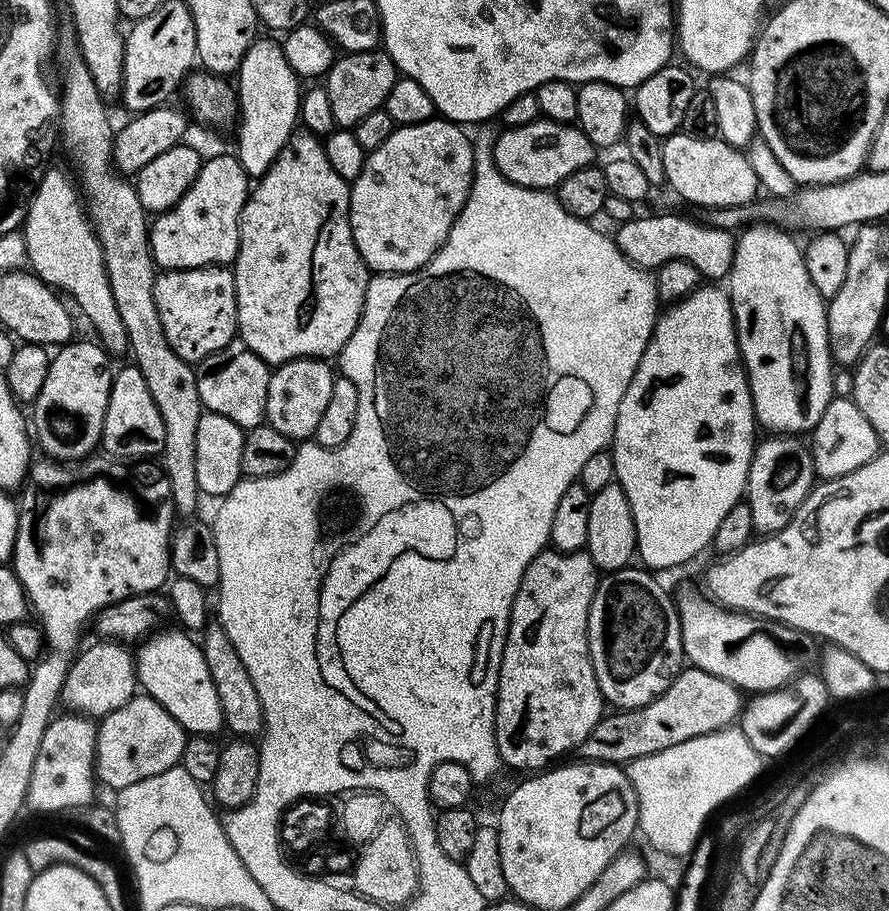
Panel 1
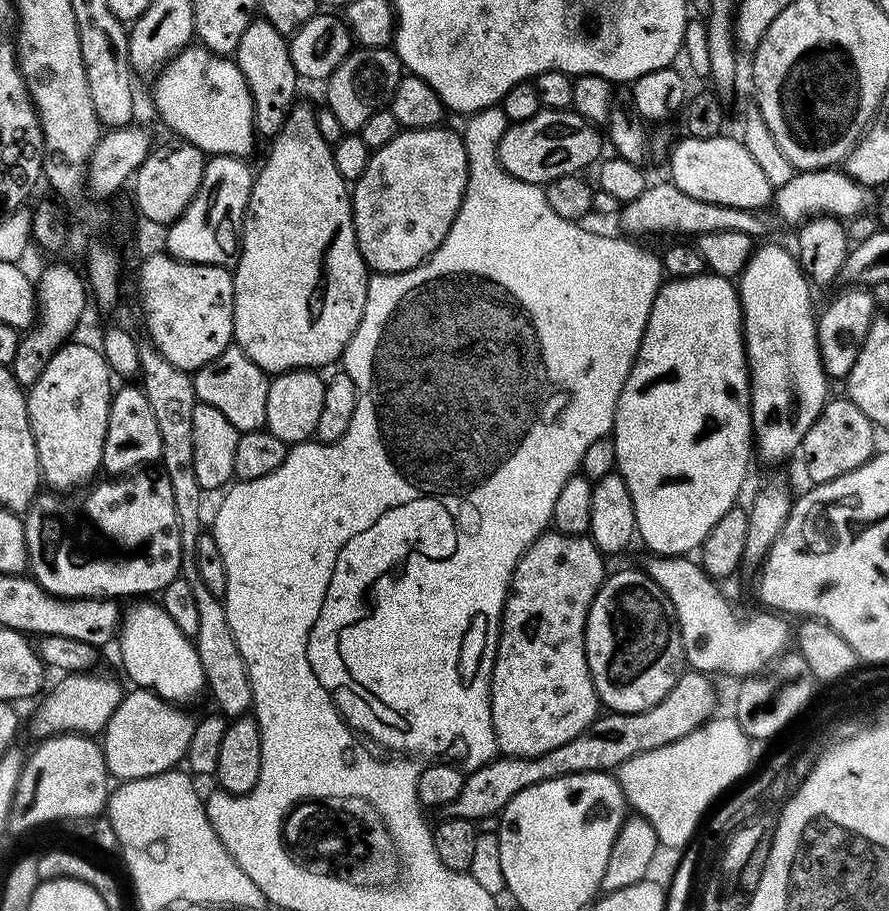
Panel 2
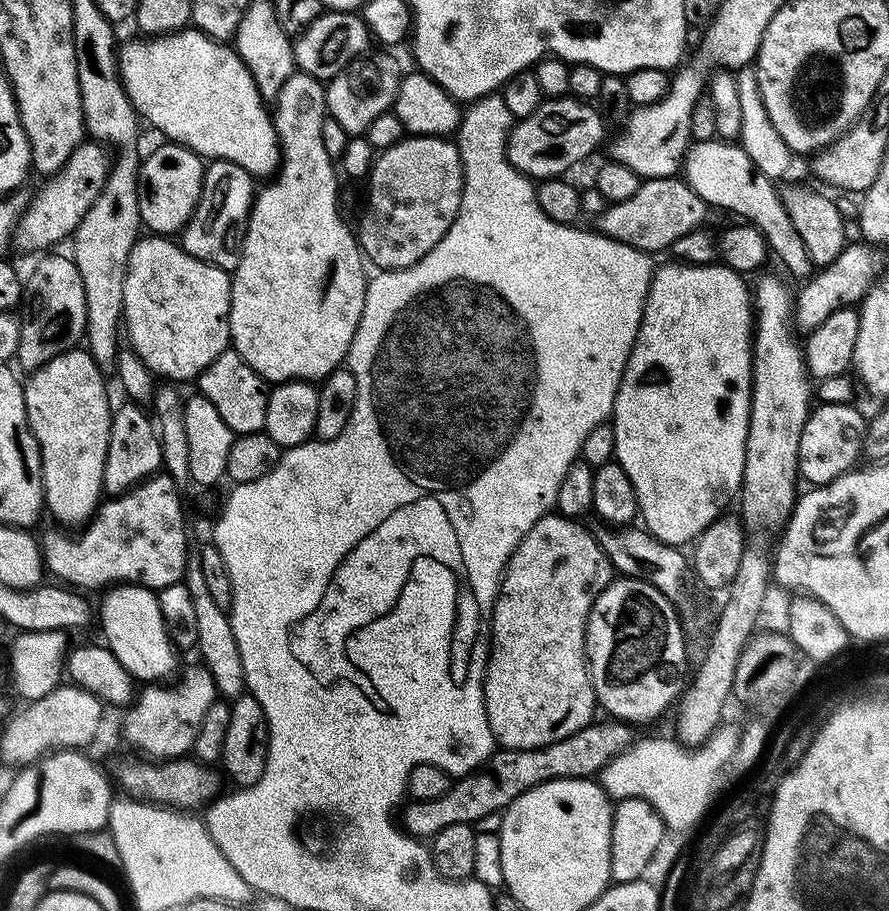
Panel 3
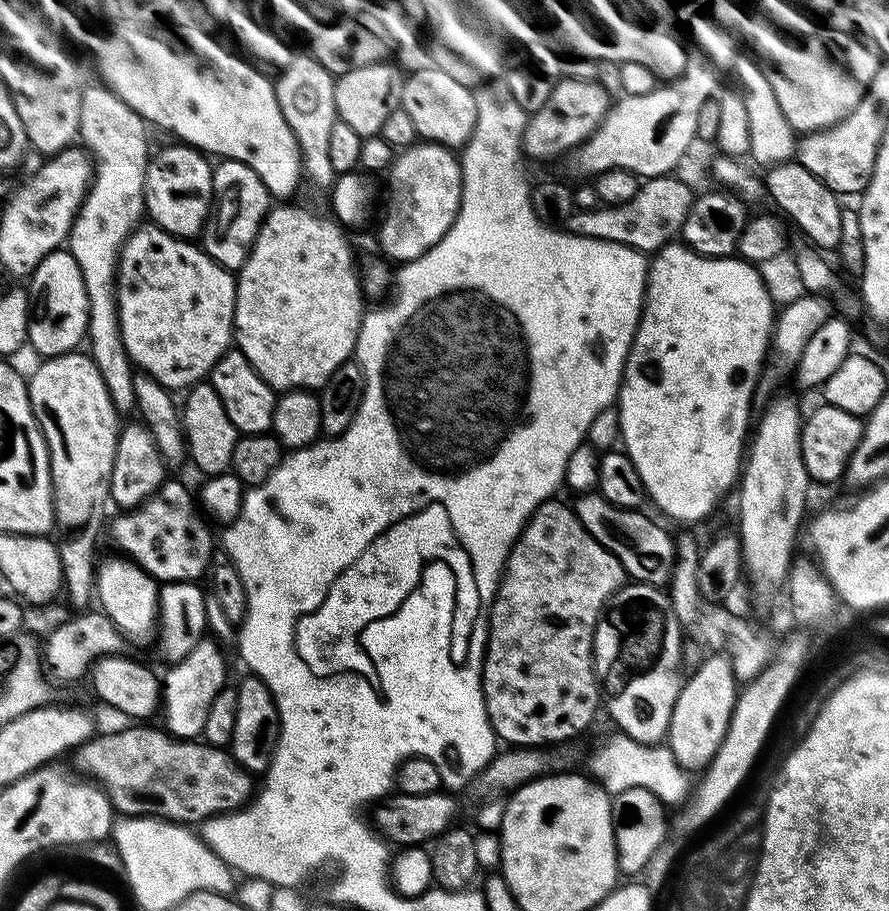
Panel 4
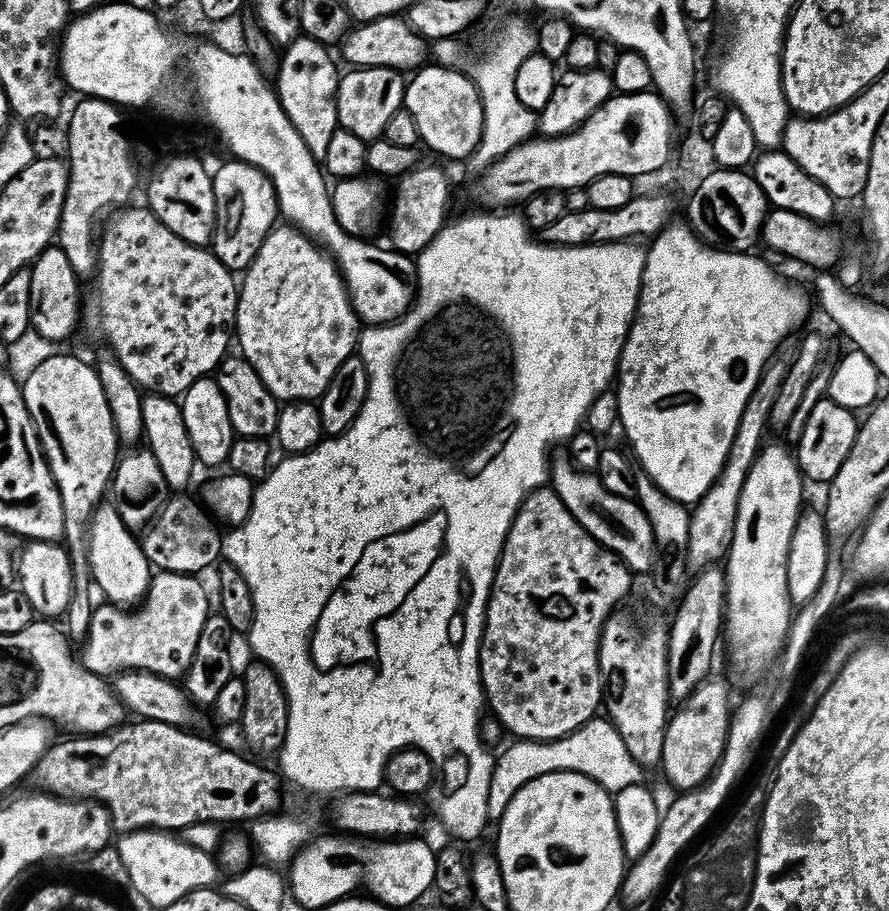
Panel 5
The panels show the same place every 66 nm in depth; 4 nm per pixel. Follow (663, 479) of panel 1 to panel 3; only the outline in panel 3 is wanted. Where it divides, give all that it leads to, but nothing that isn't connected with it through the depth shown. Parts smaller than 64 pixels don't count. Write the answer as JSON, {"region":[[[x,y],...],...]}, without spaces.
{"region":[[[671,262],[672,264],[664,264],[655,269],[652,273],[652,285],[648,288],[648,297],[644,303],[644,313],[640,319],[640,329],[636,335],[636,341],[632,347],[632,352],[628,356],[628,361],[624,367],[624,376],[620,380],[620,385],[616,391],[616,401],[612,407],[612,414],[610,423],[614,430],[614,438],[616,439],[616,455],[614,457],[615,463],[622,466],[622,470],[626,470],[626,474],[630,474],[630,482],[634,482],[634,490],[638,498],[638,506],[640,507],[638,516],[642,521],[643,527],[652,535],[662,541],[663,544],[675,544],[677,546],[691,545],[696,537],[701,532],[706,530],[706,526],[710,526],[710,522],[714,522],[716,517],[725,511],[724,508],[734,497],[741,491],[744,482],[744,463],[746,462],[746,442],[748,441],[748,419],[752,413],[752,337],[754,335],[754,296],[748,288],[744,285],[745,277],[741,273],[735,272],[732,268],[724,267],[723,263],[713,262],[710,264],[682,264],[679,262]]]}

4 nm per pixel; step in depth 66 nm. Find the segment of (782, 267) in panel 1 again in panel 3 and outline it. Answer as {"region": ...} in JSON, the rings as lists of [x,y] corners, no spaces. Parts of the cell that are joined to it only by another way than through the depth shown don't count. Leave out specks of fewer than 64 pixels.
{"region":[[[776,276],[762,277],[756,288],[754,284],[752,413],[748,419],[744,482],[739,497],[742,519],[752,530],[783,529],[798,499],[798,438],[802,438],[802,426],[806,426],[808,413],[814,407],[814,384],[804,361],[804,349],[798,340],[796,344],[793,303],[793,293],[788,293],[787,286]]]}

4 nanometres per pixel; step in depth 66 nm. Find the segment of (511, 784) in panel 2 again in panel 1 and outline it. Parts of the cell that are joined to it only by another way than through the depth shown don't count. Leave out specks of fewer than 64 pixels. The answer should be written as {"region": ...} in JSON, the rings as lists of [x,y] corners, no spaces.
{"region":[[[688,666],[676,675],[666,686],[666,690],[658,698],[640,708],[629,708],[621,711],[620,716],[605,714],[596,724],[596,731],[580,745],[579,755],[588,762],[597,764],[614,764],[626,766],[631,760],[642,758],[646,754],[658,754],[658,750],[666,750],[669,746],[678,746],[678,742],[686,742],[695,736],[717,732],[720,728],[727,728],[737,723],[742,711],[742,693],[730,682],[722,678],[714,678],[714,674],[706,674],[706,670]]]}

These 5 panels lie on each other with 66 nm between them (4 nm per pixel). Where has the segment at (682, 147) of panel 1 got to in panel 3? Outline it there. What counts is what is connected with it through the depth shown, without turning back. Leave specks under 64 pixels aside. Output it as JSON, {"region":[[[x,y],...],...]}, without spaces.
{"region":[[[719,138],[701,144],[693,143],[684,157],[682,176],[694,194],[698,194],[698,198],[702,198],[713,209],[733,212],[736,218],[756,227],[768,241],[771,255],[784,263],[790,275],[799,278],[813,275],[813,262],[802,246],[798,230],[794,230],[794,222],[790,222],[790,214],[786,214],[786,206],[778,188],[776,192],[777,185],[756,169],[739,143],[725,142]]]}

